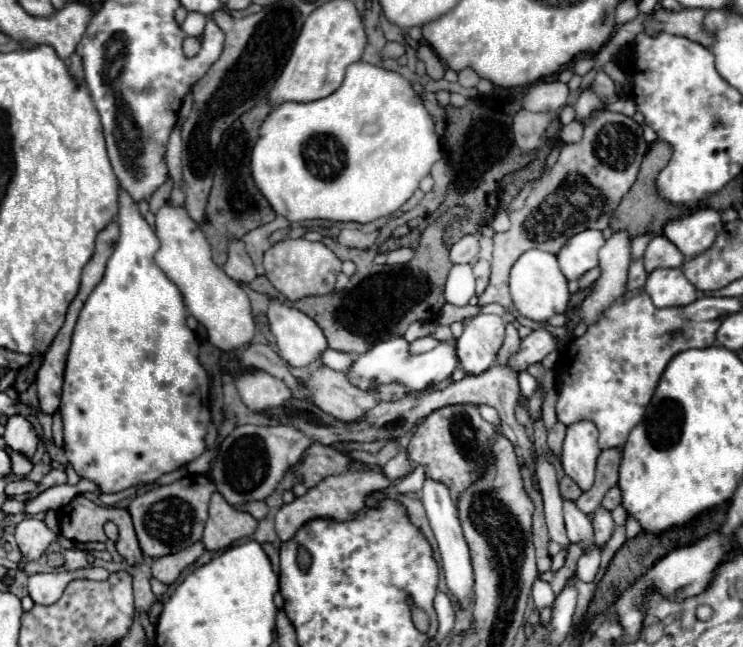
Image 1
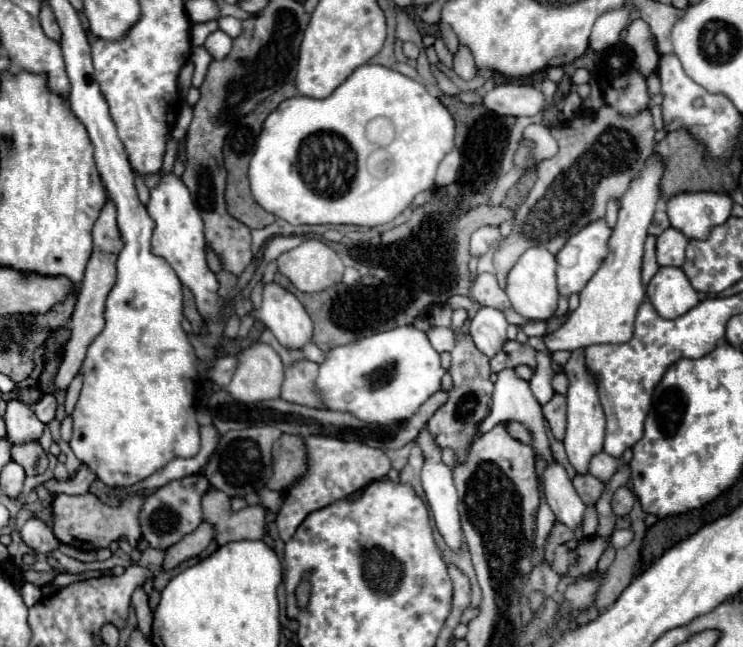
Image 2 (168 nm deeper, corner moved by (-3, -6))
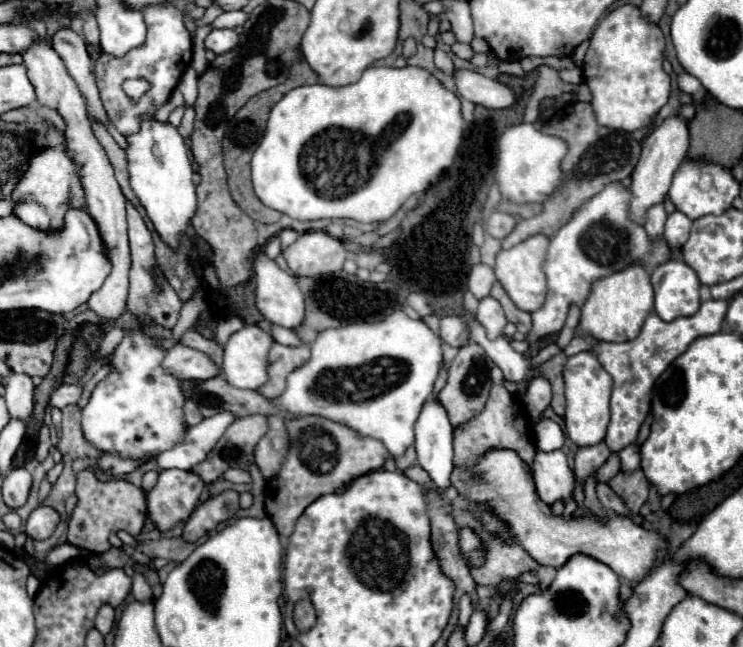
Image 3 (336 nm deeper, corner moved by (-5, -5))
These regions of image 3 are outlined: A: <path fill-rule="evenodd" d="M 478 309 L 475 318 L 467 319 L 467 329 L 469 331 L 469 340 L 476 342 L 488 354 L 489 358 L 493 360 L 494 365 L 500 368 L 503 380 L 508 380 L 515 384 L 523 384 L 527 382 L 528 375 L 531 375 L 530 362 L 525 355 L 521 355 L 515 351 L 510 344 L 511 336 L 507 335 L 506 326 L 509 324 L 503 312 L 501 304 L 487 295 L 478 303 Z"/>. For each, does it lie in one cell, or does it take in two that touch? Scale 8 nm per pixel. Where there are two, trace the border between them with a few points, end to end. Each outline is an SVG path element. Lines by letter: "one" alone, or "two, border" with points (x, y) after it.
A: two, border (474, 319), (478, 321), (491, 339), (505, 334)

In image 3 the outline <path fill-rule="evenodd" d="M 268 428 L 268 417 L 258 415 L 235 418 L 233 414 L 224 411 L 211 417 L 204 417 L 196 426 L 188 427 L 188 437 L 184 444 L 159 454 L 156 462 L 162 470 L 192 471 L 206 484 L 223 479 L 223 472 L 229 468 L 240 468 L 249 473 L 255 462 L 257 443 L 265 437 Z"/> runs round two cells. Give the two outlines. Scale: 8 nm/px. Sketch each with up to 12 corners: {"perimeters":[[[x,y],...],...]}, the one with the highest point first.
{"perimeters":[[[224,411],[188,427],[184,444],[156,458],[159,468],[196,469],[236,418]],[[268,417],[236,418],[192,472],[206,484],[249,473]]]}

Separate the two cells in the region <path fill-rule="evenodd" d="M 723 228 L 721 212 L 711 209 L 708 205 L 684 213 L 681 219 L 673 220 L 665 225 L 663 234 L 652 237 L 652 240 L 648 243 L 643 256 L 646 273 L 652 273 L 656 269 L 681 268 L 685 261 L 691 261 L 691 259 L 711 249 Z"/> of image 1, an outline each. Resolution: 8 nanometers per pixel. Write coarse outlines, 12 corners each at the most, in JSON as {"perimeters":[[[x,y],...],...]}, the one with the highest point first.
{"perimeters":[[[706,205],[665,225],[684,261],[711,249],[723,228]],[[664,235],[648,243],[643,256],[646,273],[681,268],[685,263]]]}

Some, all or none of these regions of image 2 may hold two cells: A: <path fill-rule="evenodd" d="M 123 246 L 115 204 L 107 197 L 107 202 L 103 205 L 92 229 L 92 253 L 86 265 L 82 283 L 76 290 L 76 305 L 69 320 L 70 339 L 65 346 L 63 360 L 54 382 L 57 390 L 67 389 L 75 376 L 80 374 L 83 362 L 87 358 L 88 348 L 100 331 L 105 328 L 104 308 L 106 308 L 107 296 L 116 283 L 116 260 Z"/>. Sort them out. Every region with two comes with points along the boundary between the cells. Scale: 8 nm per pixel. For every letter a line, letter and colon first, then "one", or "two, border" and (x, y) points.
A: one

